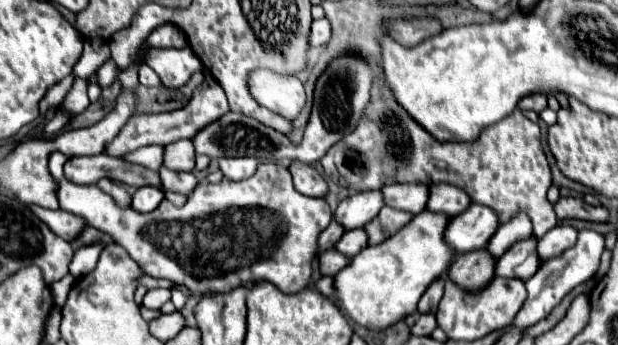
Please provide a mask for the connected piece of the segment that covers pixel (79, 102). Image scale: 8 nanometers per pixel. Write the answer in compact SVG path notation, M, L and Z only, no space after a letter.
M75 79L71 91L67 93L67 99L63 101L61 109L69 109L71 113L81 113L83 109L87 109L90 105L90 100L87 95L89 81L87 79Z

